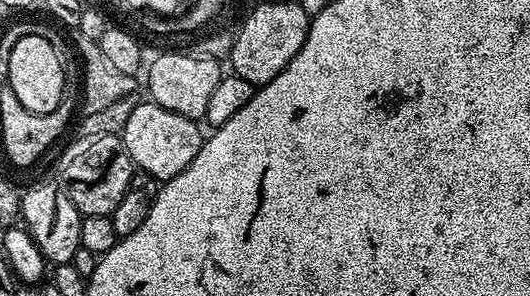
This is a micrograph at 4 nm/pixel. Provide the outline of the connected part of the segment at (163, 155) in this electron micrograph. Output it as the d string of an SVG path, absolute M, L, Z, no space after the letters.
M142 99L137 102L120 136L135 166L141 172L143 169L148 176L155 177L158 183L165 183L180 175L180 171L196 159L204 140L201 128L203 126L193 117L176 115L176 111L168 111L155 101Z

